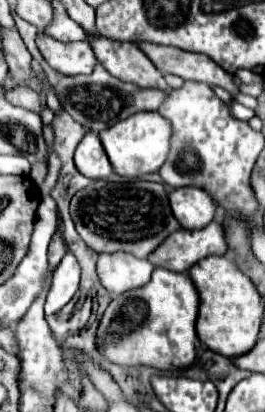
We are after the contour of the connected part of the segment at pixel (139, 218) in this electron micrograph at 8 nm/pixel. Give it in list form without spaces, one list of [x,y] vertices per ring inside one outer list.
[[[92,180],[84,190],[76,192],[72,202],[70,202],[70,214],[76,224],[78,234],[82,240],[98,254],[112,254],[112,252],[130,252],[136,258],[148,258],[152,250],[156,250],[172,232],[180,230],[180,222],[176,222],[170,202],[168,202],[168,192],[164,184],[154,184],[154,182],[106,182],[106,180]]]

